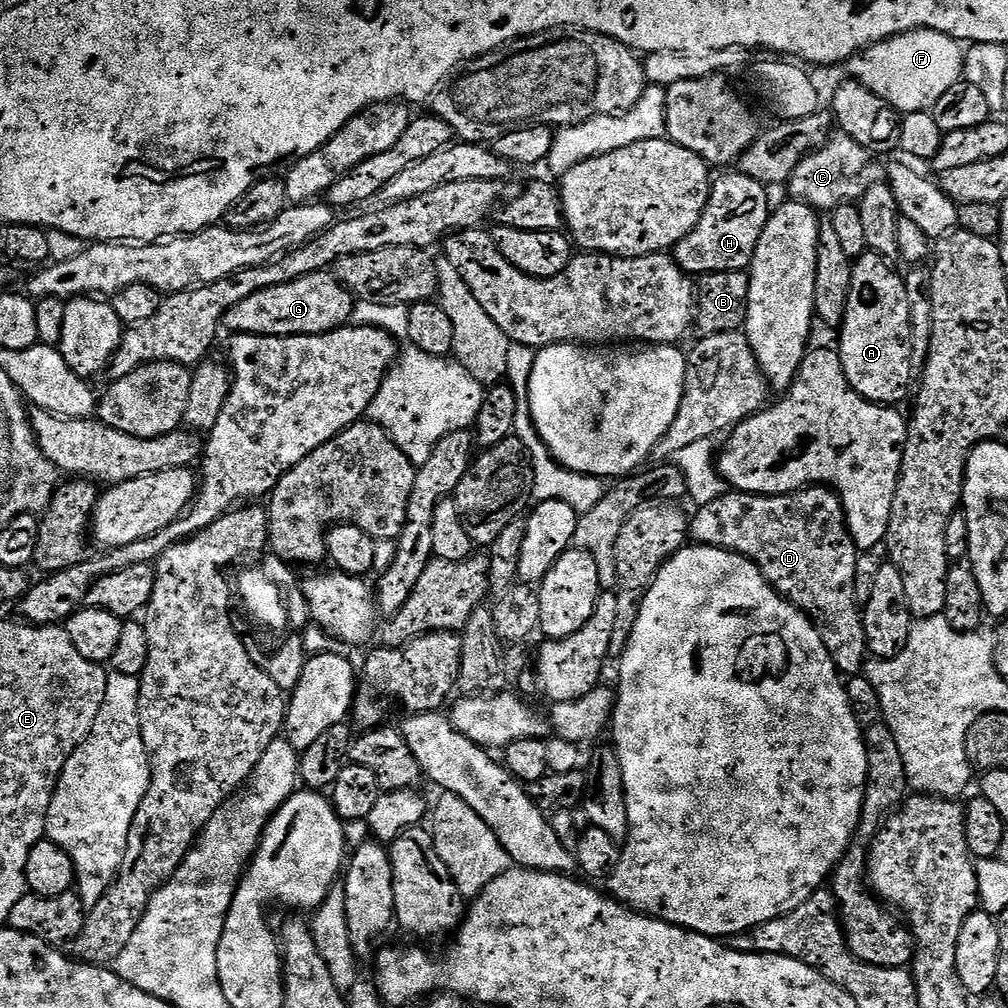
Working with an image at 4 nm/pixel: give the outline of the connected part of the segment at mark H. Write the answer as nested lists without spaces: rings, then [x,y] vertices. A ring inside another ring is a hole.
[[[732,170],[729,176],[720,176],[711,181],[708,201],[690,234],[676,243],[674,259],[683,272],[699,278],[705,272],[743,272],[751,265],[754,250],[758,246],[758,238],[762,238],[762,230],[770,215],[768,208],[769,189],[765,185],[754,182],[754,178],[746,178],[739,170]]]

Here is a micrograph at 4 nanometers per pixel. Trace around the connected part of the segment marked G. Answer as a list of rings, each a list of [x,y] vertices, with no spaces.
[[[331,271],[311,272],[294,282],[270,286],[242,298],[226,315],[223,327],[241,336],[317,336],[345,327],[354,316],[354,297]]]

